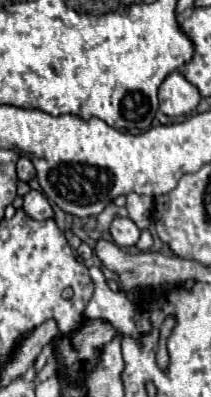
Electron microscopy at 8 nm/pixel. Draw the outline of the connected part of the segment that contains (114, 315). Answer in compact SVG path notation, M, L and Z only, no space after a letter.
M91 266L89 274L91 274L93 284L95 284L95 294L93 294L91 302L87 304L85 316L107 320L113 326L117 326L123 336L131 336L133 340L139 340L139 330L133 322L133 310L135 308L127 300L127 296L123 292L113 292L107 286L105 276L103 276L99 266Z

